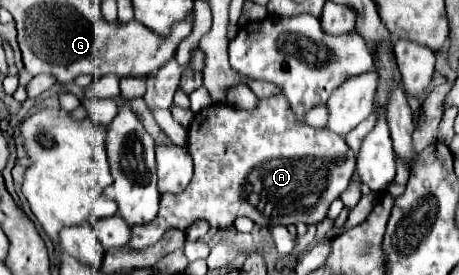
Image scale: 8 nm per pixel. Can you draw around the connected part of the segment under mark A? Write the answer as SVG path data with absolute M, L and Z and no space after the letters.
M284 96L258 100L256 108L242 110L230 104L212 104L198 112L188 126L188 152L194 160L194 176L186 190L178 194L162 194L160 212L150 224L134 226L128 248L142 250L156 244L170 228L186 230L196 220L208 222L210 228L232 228L238 216L248 216L258 226L288 226L288 224L318 224L326 218L330 204L346 190L354 174L354 152L342 136L326 130L298 124Z

